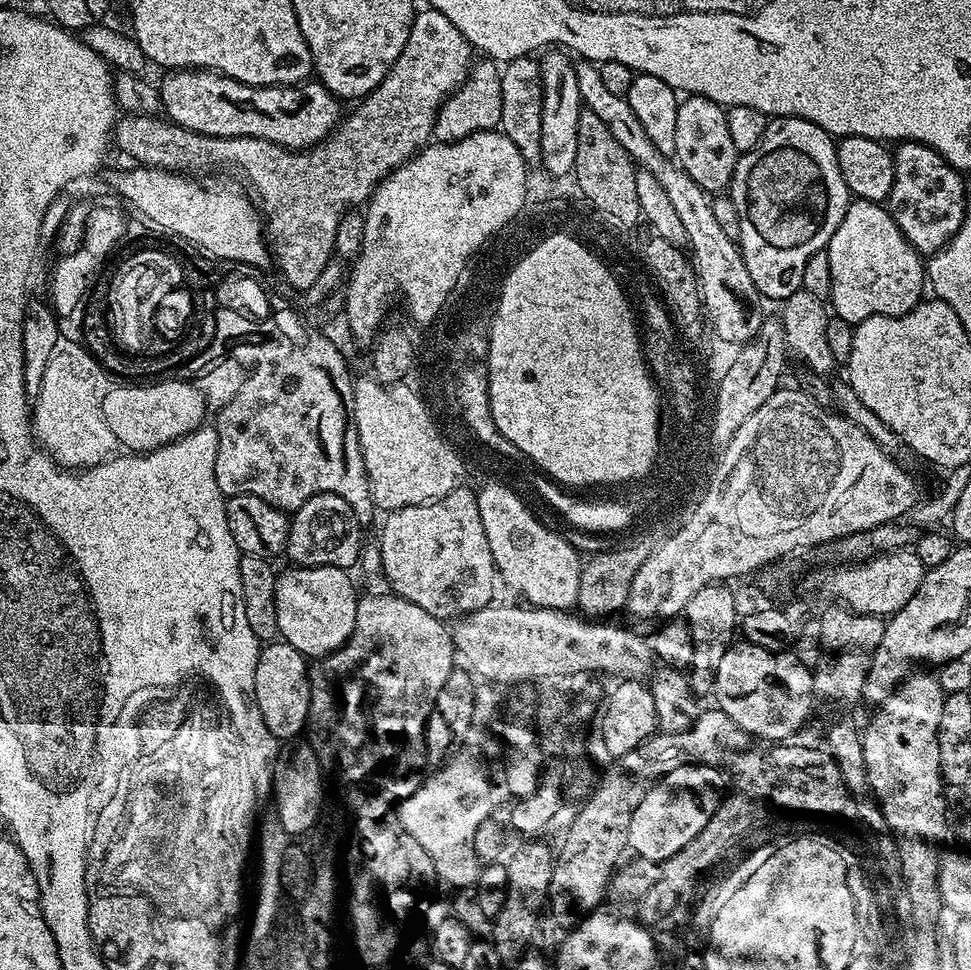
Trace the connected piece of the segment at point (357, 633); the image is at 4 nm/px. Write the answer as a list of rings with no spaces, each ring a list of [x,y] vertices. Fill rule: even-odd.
[[[376,592],[373,596],[361,595],[356,601],[354,630],[350,634],[350,638],[338,650],[334,650],[328,656],[319,657],[309,667],[310,710],[306,725],[306,740],[312,745],[320,767],[329,777],[337,776],[340,780],[381,780],[396,795],[396,798],[403,798],[414,794],[414,790],[418,790],[418,786],[422,782],[422,773],[426,768],[424,724],[430,718],[432,707],[436,704],[438,693],[441,692],[446,678],[450,678],[452,669],[457,667],[458,653],[452,641],[451,627],[445,621],[434,618],[434,614],[426,614],[426,610],[422,610],[422,606],[414,606],[414,602],[410,602],[406,598],[384,592]]]

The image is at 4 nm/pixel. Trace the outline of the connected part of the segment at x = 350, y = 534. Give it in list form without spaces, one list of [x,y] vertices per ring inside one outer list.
[[[319,492],[317,496],[311,496],[308,500],[302,502],[302,506],[291,513],[290,523],[288,526],[288,546],[286,549],[286,556],[289,556],[293,565],[301,568],[313,568],[314,566],[334,566],[335,568],[342,568],[345,570],[351,569],[351,564],[355,565],[361,557],[362,541],[360,542],[360,531],[362,525],[360,519],[354,514],[354,510],[350,506],[350,502],[346,502],[346,498],[342,498],[338,494],[330,494],[329,492]]]

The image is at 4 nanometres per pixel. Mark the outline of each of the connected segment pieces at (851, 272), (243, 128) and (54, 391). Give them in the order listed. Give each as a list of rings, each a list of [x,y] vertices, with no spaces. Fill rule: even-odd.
[[[853,199],[842,222],[838,222],[838,230],[834,230],[826,251],[830,258],[830,290],[832,291],[830,308],[847,324],[855,326],[871,316],[901,316],[914,310],[914,306],[919,304],[925,295],[925,261],[921,253],[917,252],[915,246],[902,234],[902,230],[898,230],[892,213],[883,203]]]
[[[207,68],[168,70],[158,81],[163,115],[203,136],[253,136],[284,148],[311,148],[332,134],[342,119],[341,101],[319,82],[255,88]]]
[[[59,335],[43,371],[42,386],[32,410],[33,433],[37,443],[49,456],[66,470],[83,470],[109,459],[119,444],[114,432],[106,423],[104,398],[113,388],[114,382],[108,370],[92,355],[81,341]]]

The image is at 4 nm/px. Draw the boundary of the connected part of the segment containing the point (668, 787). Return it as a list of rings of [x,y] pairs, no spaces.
[[[687,764],[678,770],[670,770],[660,778],[642,798],[634,818],[630,821],[628,847],[639,859],[663,862],[669,860],[686,842],[690,842],[710,822],[714,810],[720,805],[725,791],[726,776],[719,767],[710,764]]]

